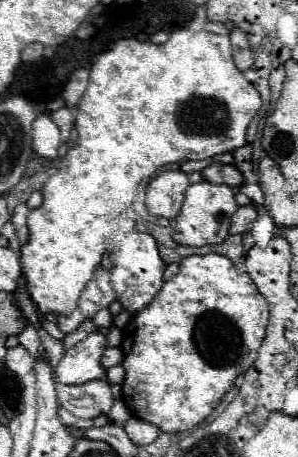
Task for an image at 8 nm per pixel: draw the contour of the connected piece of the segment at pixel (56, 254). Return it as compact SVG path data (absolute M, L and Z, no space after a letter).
M177 29L169 35L169 39L161 45L149 43L149 41L137 41L137 39L117 39L111 47L102 51L95 57L93 65L89 69L75 69L73 73L63 73L62 79L66 83L59 94L65 101L66 106L71 109L75 117L75 129L77 129L77 145L69 149L69 153L59 161L59 171L47 179L45 187L43 187L43 205L39 209L31 209L29 213L29 243L21 247L21 267L23 273L27 275L27 289L29 295L33 299L33 303L37 305L37 309L47 315L47 313L63 313L69 315L75 307L77 307L77 299L79 293L83 291L83 287L87 285L87 281L93 277L93 271L101 265L101 257L107 249L107 241L109 237L113 237L111 231L111 221L123 213L127 213L127 209L131 209L137 187L141 181L147 181L151 175L155 175L159 169L163 169L165 165L177 163L177 161L186 160L203 160L213 158L213 155L221 155L235 151L239 147L245 145L245 131L247 125L251 123L251 119L255 117L255 113L261 107L261 97L259 91L255 89L253 83L249 83L243 73L235 67L233 63L233 51L231 51L231 41L227 35L217 35L217 33L209 33L209 31L191 31L191 29Z

